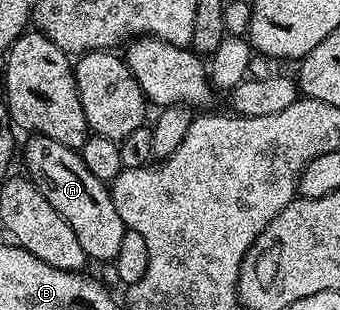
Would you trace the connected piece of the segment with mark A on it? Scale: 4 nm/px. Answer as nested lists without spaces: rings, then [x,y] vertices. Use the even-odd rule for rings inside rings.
[[[40,135],[30,136],[28,140],[24,170],[28,179],[74,229],[87,257],[93,261],[112,263],[115,255],[119,255],[119,243],[123,243],[126,228],[115,211],[110,186],[87,171],[87,163],[83,163],[78,150],[68,149],[63,147],[63,143],[55,143],[55,139]]]

